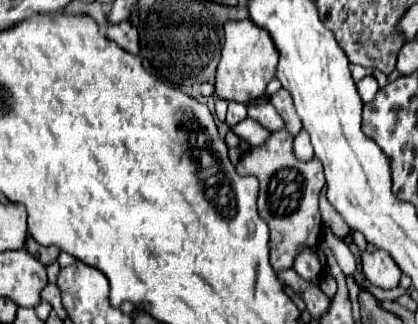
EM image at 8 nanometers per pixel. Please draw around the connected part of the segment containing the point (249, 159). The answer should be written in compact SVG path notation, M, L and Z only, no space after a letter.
M281 128L269 136L269 142L253 146L247 150L239 164L239 174L253 174L259 180L259 216L267 222L271 230L271 266L275 272L293 266L293 260L301 246L315 246L321 234L321 214L319 214L319 190L325 184L319 172L319 160L301 162L293 154L293 136Z

